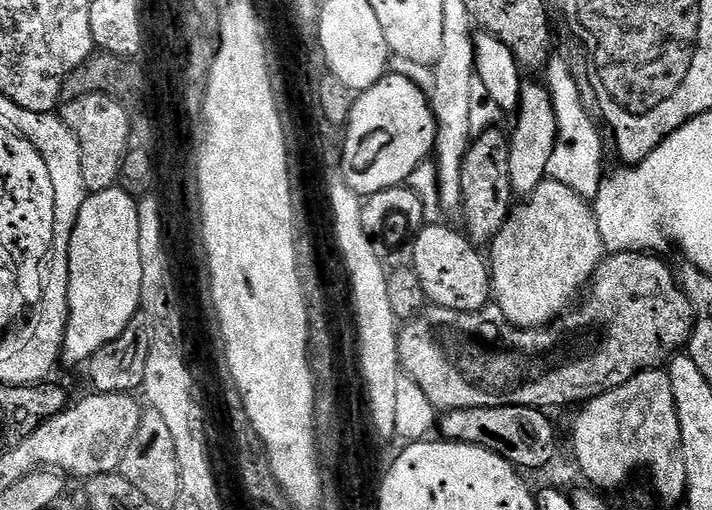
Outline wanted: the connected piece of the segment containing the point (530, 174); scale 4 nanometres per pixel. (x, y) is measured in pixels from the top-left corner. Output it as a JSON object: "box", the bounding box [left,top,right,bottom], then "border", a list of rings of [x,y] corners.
{"box":[510,83,558,198],"border":[[[525,83],[521,90],[520,107],[514,113],[516,129],[510,132],[510,182],[517,197],[526,198],[548,175],[550,154],[554,154],[558,122],[552,96],[543,83]]]}

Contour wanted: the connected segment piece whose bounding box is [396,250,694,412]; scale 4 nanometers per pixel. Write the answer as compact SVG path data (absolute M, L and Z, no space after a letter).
M633 250L614 252L600 261L582 299L558 321L564 344L568 347L568 356L572 360L564 360L564 352L560 349L560 332L556 326L518 328L505 322L495 306L486 307L480 312L459 312L428 306L411 317L405 323L408 325L405 328L403 325L396 337L403 375L422 388L435 409L444 412L494 406L553 410L564 408L567 404L583 405L603 392L630 382L630 378L640 372L663 369L670 357L679 353L692 336L694 313L692 304L680 288L677 273L673 269L671 272L656 256L659 255Z

